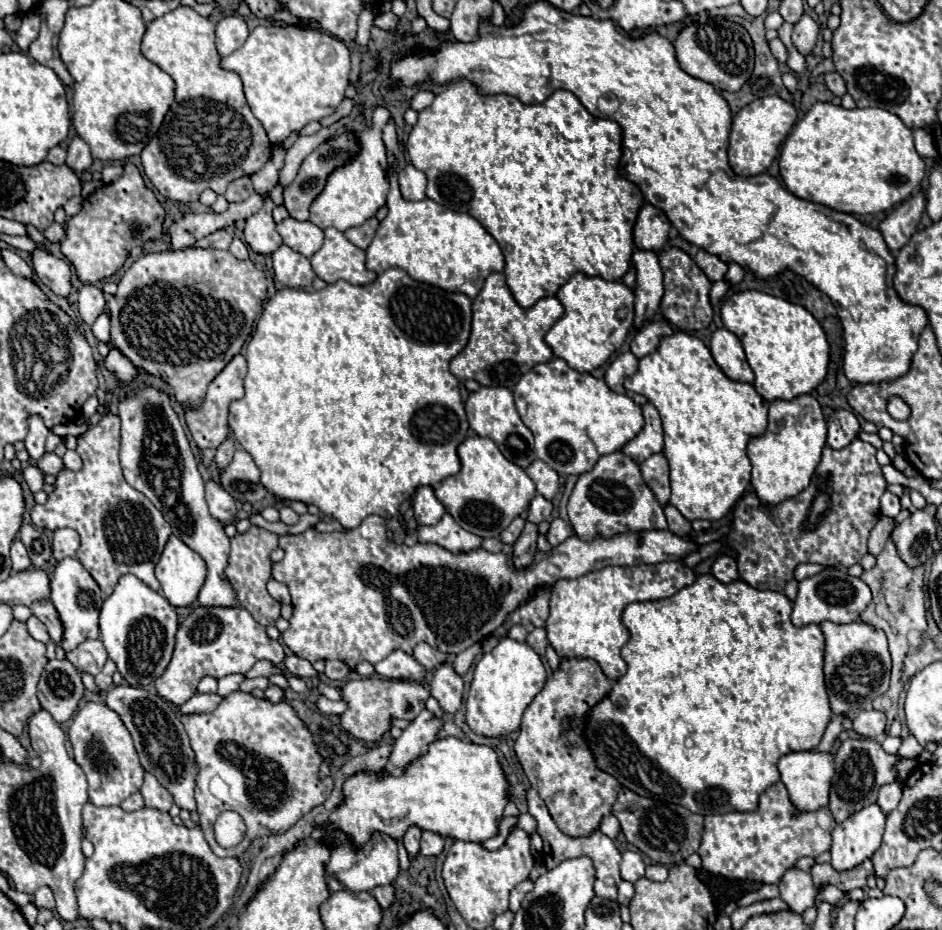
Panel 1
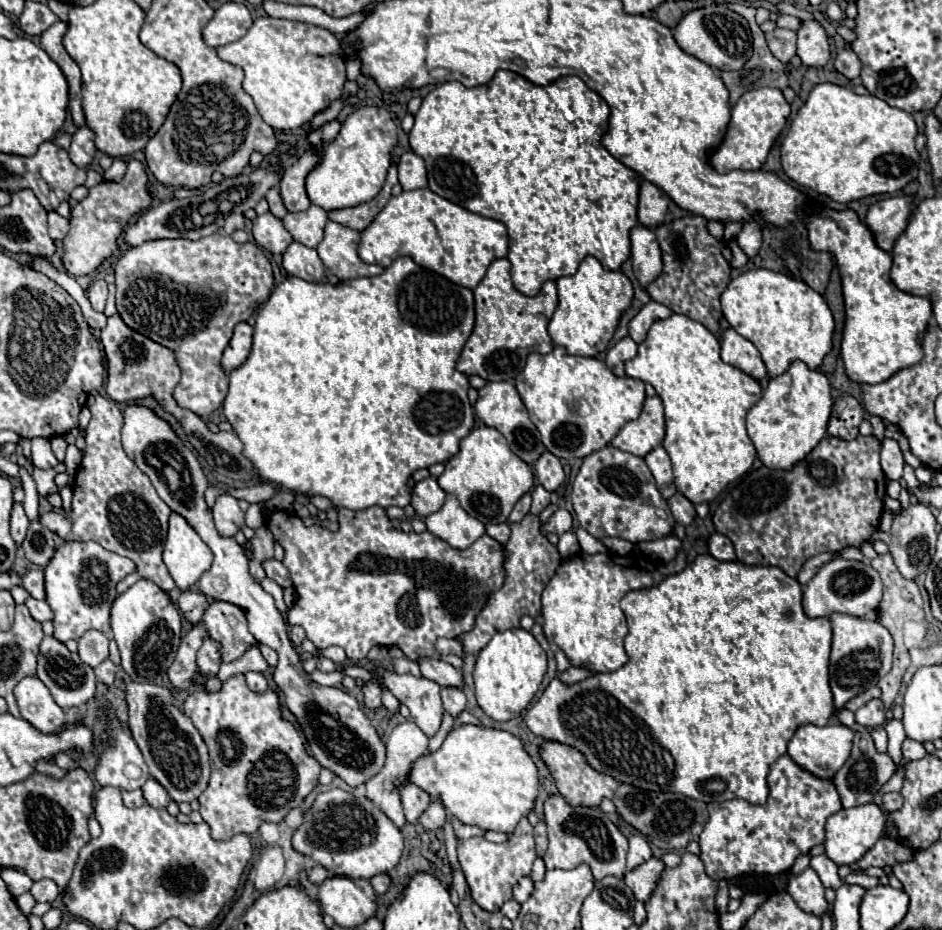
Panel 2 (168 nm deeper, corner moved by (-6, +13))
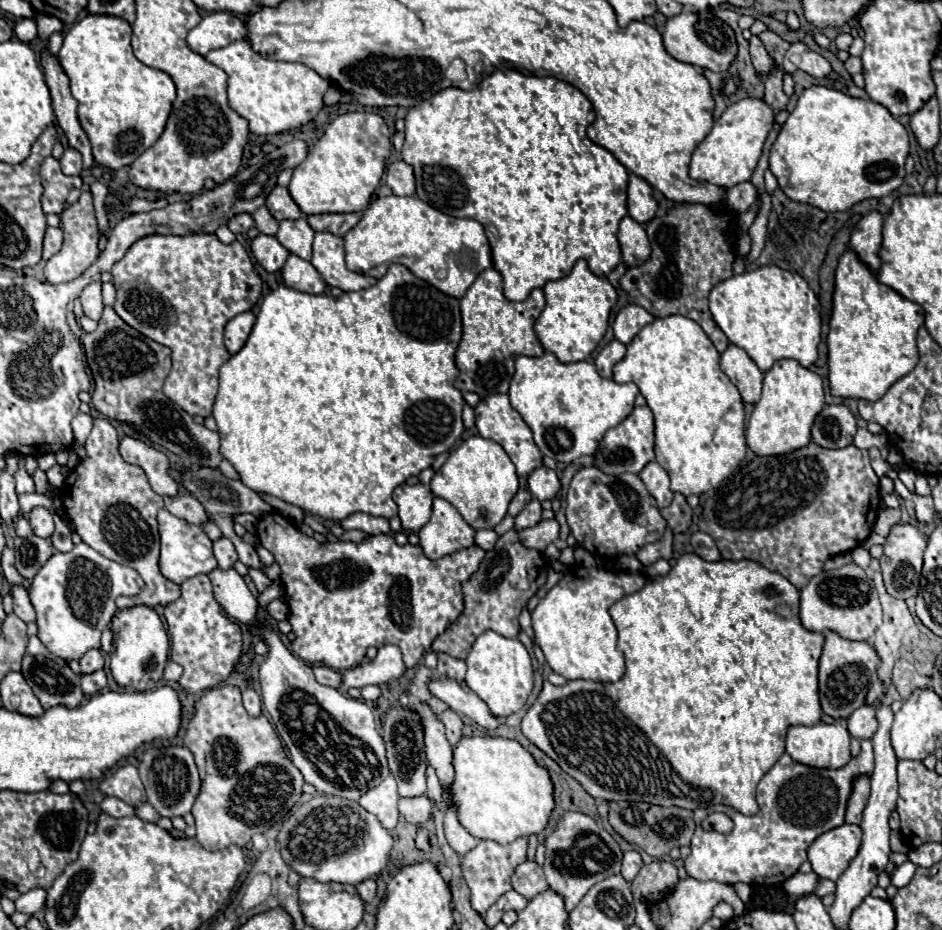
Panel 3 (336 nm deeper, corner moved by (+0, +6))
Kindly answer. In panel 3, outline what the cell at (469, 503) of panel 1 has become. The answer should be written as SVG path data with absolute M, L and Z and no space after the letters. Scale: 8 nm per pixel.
M472 435L450 451L448 461L432 477L430 489L436 497L452 503L470 527L492 529L504 519L518 485L516 467L512 465L506 451L492 439Z

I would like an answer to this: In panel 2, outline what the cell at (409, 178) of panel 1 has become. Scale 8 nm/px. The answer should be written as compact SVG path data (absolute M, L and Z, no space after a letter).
M404 152L398 160L398 180L404 190L426 188L426 166L420 156L414 152Z

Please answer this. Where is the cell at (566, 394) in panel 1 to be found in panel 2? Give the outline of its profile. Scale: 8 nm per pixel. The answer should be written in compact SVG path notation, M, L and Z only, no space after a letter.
M556 346L550 354L530 354L524 370L516 376L518 394L530 414L530 420L542 434L542 444L548 452L558 454L558 458L584 458L592 452L598 452L618 434L618 430L638 418L642 412L642 404L646 400L644 382L636 378L618 378L614 376L608 366L598 358L584 358L584 356L570 356L564 348Z

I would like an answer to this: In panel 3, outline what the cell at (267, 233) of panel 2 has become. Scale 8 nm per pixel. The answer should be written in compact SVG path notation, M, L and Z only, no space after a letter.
M260 233L258 237L252 239L250 249L252 249L252 255L256 257L256 261L258 261L266 271L270 271L270 273L272 273L272 271L278 271L278 269L284 265L286 257L290 255L290 251L288 251L286 247L282 247L276 237L264 235L264 233Z

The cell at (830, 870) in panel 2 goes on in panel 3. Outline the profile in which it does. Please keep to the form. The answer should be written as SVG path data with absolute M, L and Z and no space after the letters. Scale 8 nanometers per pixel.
M814 871L812 873L794 873L790 879L784 881L784 889L796 897L800 893L816 891L818 883L820 883L820 877Z

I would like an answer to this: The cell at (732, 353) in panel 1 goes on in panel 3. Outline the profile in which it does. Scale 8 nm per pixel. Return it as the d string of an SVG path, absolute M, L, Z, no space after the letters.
M730 343L726 347L726 351L720 355L720 369L738 387L744 403L756 403L760 399L764 373L748 357L748 353L744 349Z

